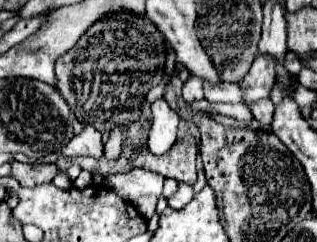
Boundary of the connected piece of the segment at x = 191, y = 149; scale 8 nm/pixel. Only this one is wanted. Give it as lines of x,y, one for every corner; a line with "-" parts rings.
191,136
185,138
183,142
177,142
169,152
161,156
153,156
147,150
147,146
139,146
137,150
139,154
133,156
133,164
137,168
147,168
165,178
173,178
185,184
193,184
197,180
197,172
195,172
197,144

